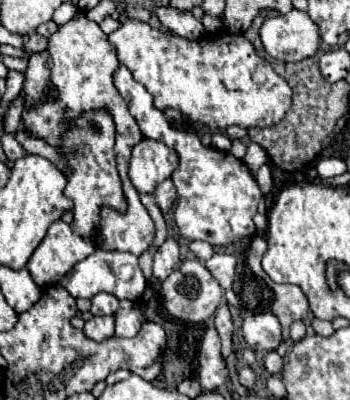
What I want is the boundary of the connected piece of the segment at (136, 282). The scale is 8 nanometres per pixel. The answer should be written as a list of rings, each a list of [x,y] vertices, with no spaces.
[[[96,250],[86,260],[78,262],[62,280],[64,286],[74,298],[94,298],[100,292],[114,294],[118,300],[138,300],[146,288],[146,280],[138,266],[138,258],[130,252],[116,252],[116,250]]]

